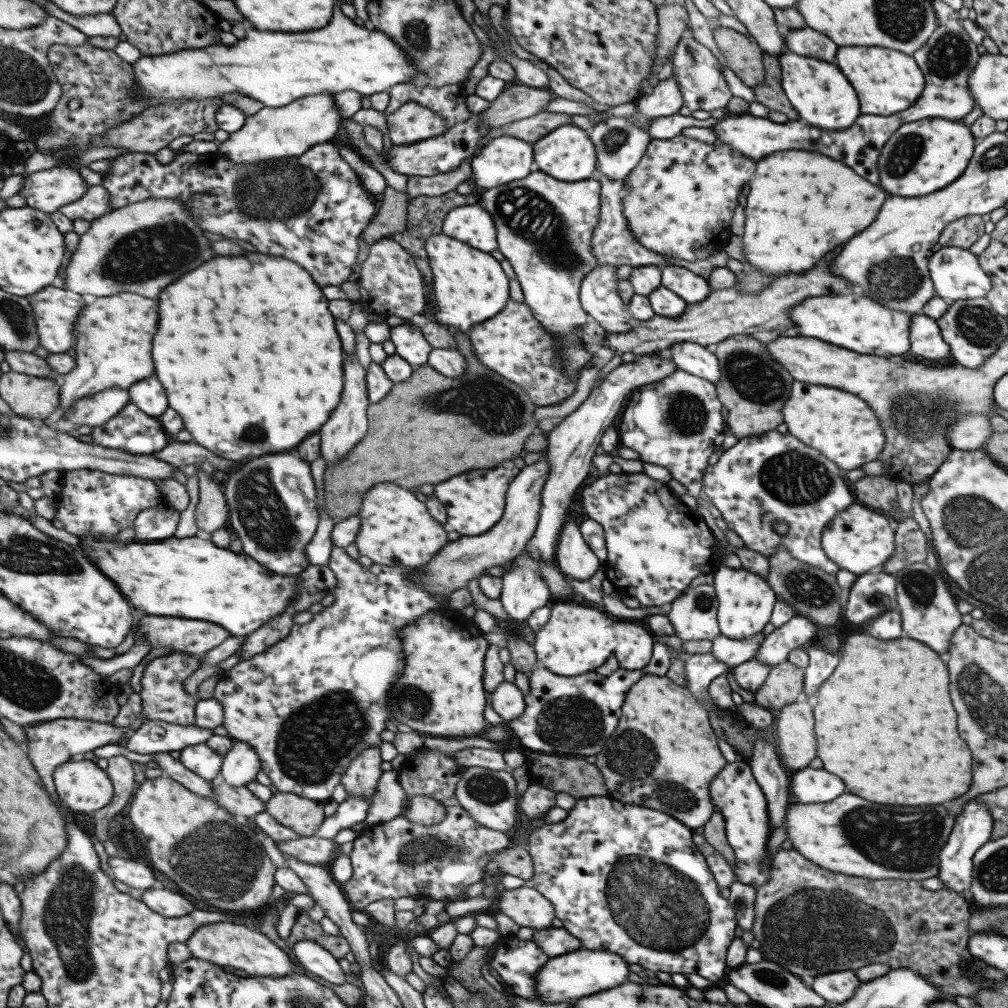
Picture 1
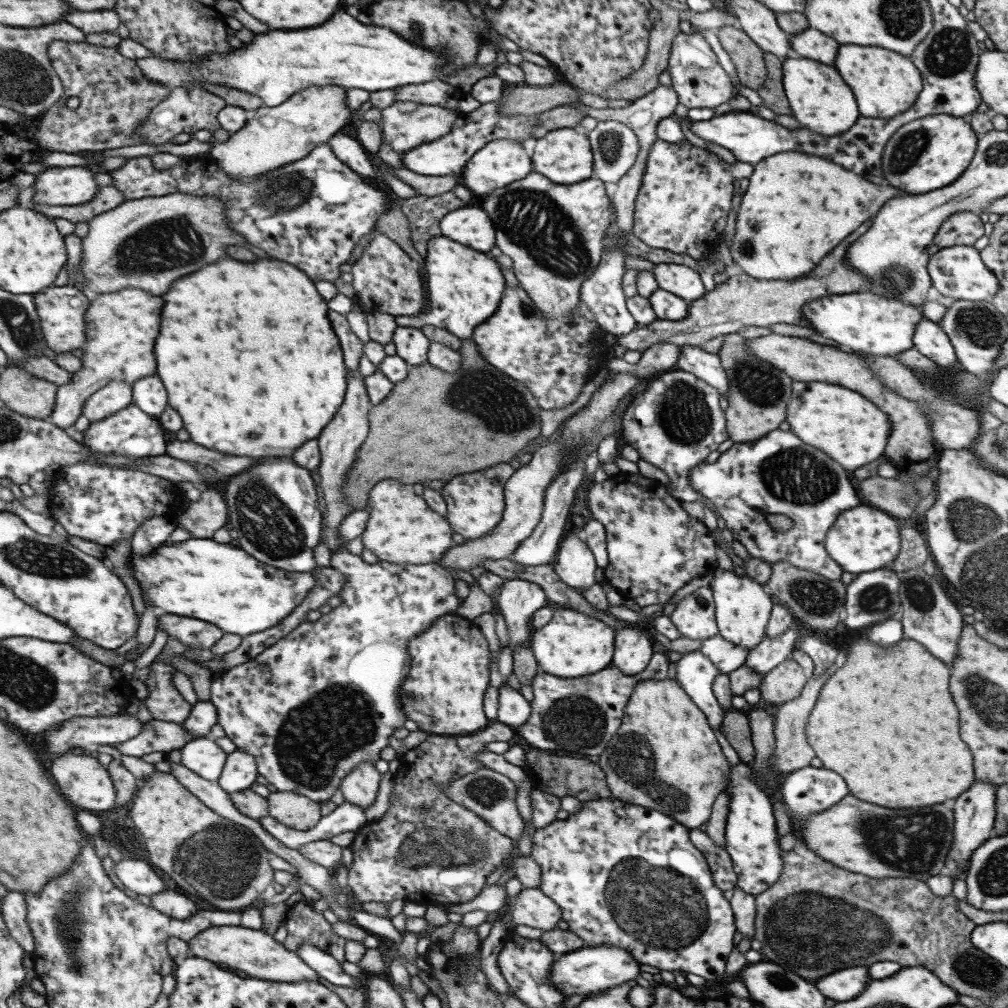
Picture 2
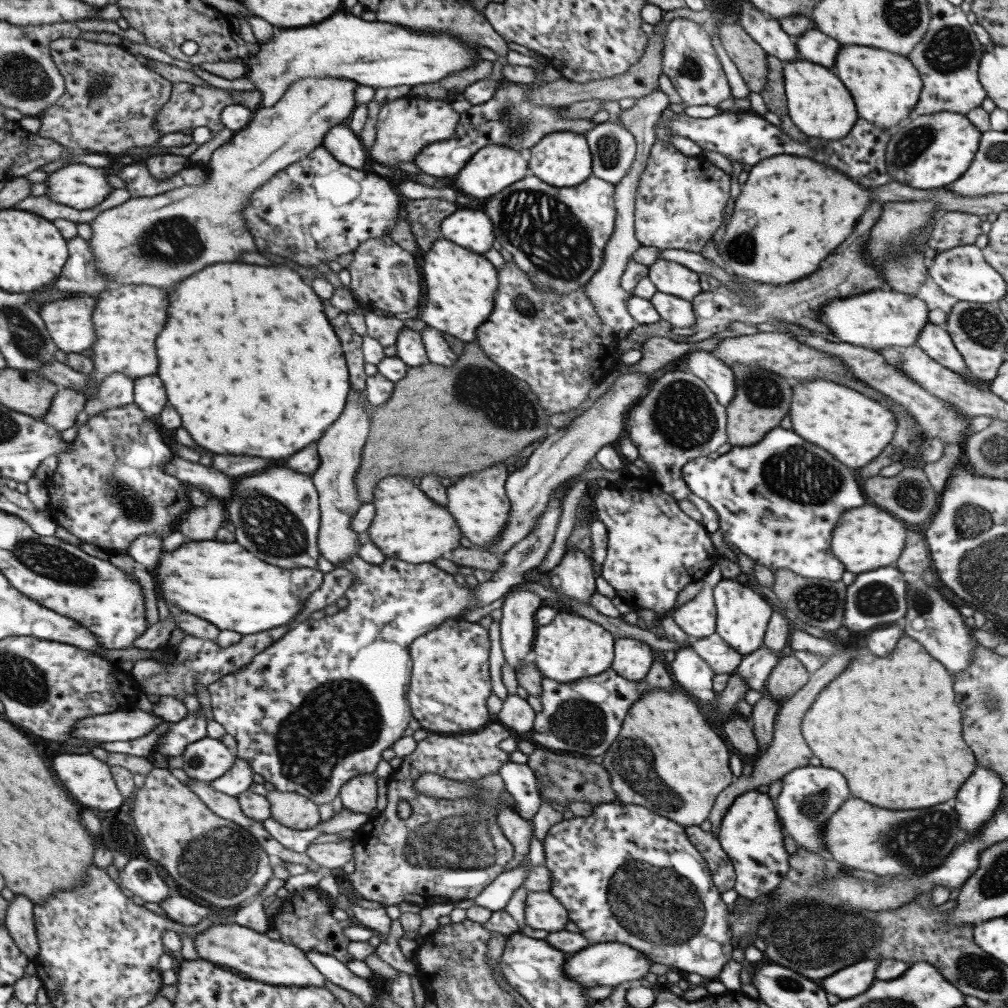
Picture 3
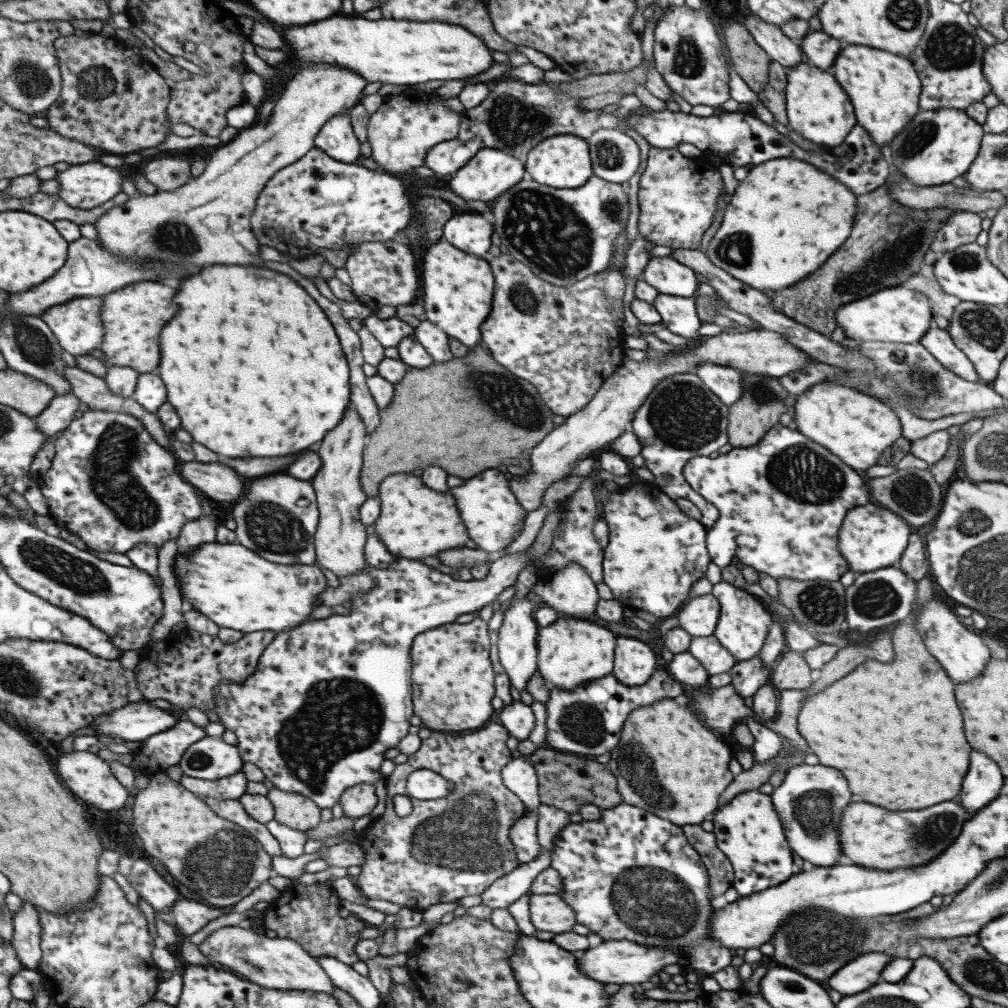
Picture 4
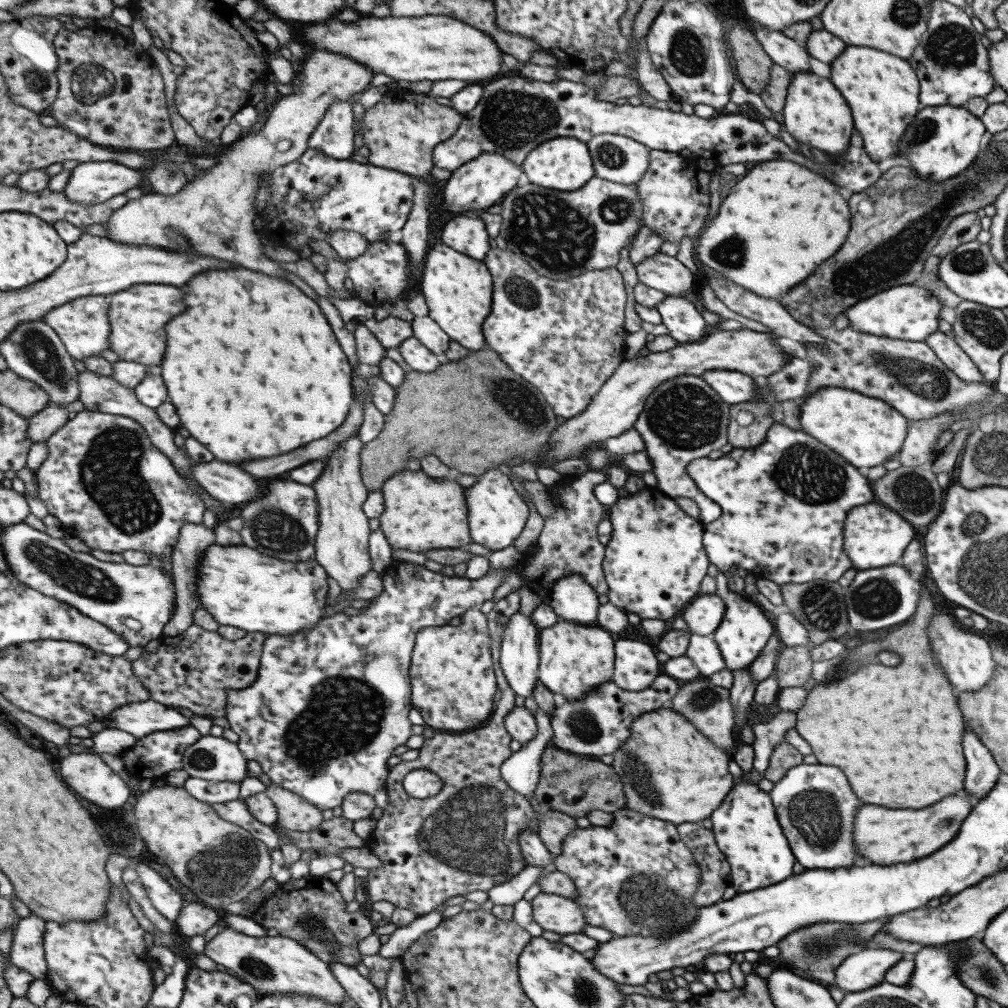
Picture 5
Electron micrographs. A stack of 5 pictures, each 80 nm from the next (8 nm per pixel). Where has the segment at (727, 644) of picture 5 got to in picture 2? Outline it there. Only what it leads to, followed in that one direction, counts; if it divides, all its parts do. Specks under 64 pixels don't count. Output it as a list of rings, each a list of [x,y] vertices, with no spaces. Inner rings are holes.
[[[716,569],[709,583],[713,591],[714,619],[718,634],[734,645],[751,650],[766,636],[765,627],[774,600],[765,594],[761,583],[755,582],[747,575],[739,576],[733,571]]]

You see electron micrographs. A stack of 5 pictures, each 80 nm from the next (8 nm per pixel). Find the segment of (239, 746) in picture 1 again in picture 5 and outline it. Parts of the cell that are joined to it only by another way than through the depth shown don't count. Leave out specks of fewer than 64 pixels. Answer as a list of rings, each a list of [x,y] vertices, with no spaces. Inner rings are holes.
[[[187,777],[183,788],[189,795],[205,804],[223,804],[239,797],[240,782],[235,781],[210,781],[202,778]]]

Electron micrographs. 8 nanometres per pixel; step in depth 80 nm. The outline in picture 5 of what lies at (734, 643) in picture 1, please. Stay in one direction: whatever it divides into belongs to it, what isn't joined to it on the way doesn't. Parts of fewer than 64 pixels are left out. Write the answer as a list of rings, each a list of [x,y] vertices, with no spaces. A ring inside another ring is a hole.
[[[691,634],[688,647],[684,652],[687,658],[691,659],[691,662],[693,662],[695,668],[699,671],[699,674],[705,678],[726,668],[721,653],[713,640],[712,634]]]

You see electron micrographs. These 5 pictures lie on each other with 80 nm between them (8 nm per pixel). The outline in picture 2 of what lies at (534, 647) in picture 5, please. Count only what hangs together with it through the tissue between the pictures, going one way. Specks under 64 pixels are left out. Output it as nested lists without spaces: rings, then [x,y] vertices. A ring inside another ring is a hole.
[[[504,579],[501,592],[495,600],[497,612],[503,617],[509,643],[507,648],[527,646],[533,628],[530,620],[535,611],[547,605],[543,589],[535,583],[521,579]]]

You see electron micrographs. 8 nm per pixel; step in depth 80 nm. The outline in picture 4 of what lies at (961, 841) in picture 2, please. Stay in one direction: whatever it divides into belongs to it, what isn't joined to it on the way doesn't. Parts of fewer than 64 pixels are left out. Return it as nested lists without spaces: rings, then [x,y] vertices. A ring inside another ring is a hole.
[[[975,750],[969,754],[969,770],[959,792],[959,805],[965,809],[967,818],[987,807],[999,795],[1003,779],[1000,768],[982,752]]]

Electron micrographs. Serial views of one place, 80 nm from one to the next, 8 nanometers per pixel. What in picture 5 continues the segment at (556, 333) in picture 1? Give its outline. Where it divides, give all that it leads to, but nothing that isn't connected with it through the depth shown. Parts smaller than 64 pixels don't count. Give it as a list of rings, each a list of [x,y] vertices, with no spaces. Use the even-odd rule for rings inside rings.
[[[593,175],[581,188],[574,191],[557,191],[550,188],[539,188],[536,184],[523,184],[523,186],[516,186],[511,189],[499,202],[501,204],[501,224],[498,230],[499,236],[503,238],[503,242],[507,244],[505,248],[518,256],[537,273],[539,276],[545,276],[551,280],[565,280],[566,278],[573,278],[578,274],[583,274],[588,270],[603,270],[604,268],[614,267],[617,264],[619,250],[623,248],[629,241],[632,241],[636,230],[642,226],[641,222],[641,203],[636,193],[634,184],[617,184],[609,182],[608,180],[600,179],[598,176]]]

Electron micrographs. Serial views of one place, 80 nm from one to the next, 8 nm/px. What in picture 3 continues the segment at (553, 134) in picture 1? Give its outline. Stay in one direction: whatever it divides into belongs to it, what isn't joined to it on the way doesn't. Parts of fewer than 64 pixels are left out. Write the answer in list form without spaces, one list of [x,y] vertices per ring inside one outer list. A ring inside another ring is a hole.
[[[569,131],[547,133],[530,148],[530,153],[529,170],[552,187],[574,187],[591,175],[591,153],[584,135]]]

